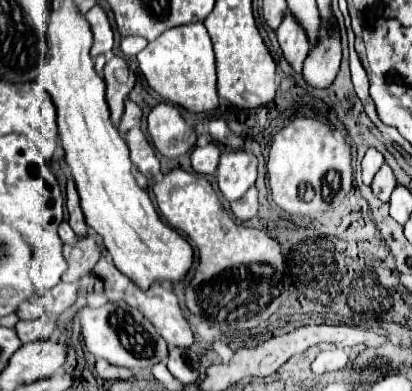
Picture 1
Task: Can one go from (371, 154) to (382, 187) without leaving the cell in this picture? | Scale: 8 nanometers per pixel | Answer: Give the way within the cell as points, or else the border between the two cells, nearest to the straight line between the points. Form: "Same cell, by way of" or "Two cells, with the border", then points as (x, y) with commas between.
Two cells, with the border (371, 186), (374, 175), (376, 175), (378, 169), (380, 169), (380, 167), (382, 167), (382, 165), (385, 163)

